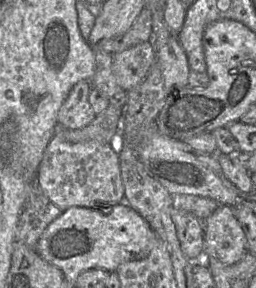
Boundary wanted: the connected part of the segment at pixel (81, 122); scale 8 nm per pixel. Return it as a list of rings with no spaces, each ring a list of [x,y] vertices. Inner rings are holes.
[[[79,81],[70,90],[57,113],[57,123],[69,128],[80,129],[95,118],[89,103],[90,81]]]

